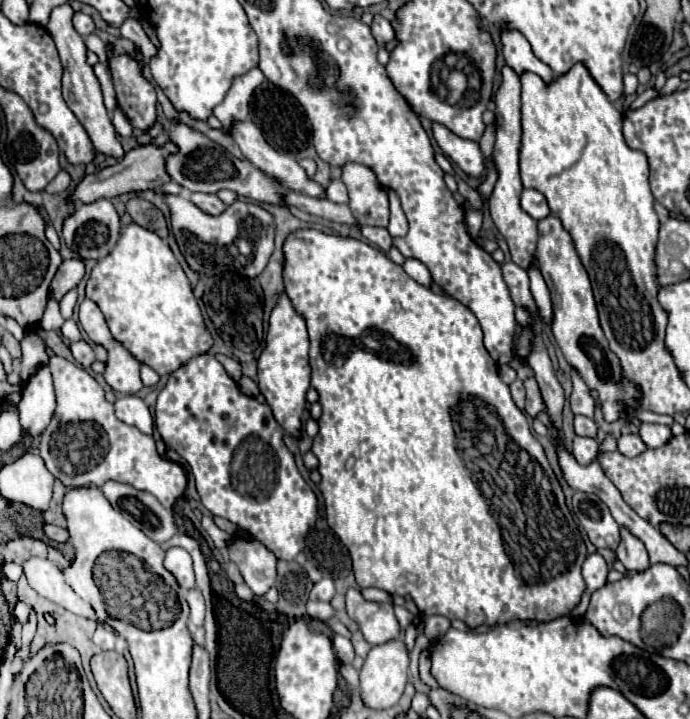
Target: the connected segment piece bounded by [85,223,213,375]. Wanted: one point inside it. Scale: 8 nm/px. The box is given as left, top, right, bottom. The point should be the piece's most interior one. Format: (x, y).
(147, 301)

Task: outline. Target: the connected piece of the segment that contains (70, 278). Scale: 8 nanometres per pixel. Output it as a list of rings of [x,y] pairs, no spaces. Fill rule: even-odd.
[[[81,259],[63,261],[63,265],[59,267],[59,271],[51,283],[51,297],[55,301],[61,301],[71,289],[75,289],[79,285],[83,275],[85,275],[85,265]]]

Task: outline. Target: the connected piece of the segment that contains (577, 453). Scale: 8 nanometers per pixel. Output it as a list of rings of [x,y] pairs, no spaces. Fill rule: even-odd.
[[[575,437],[575,441],[573,441],[573,457],[581,465],[589,465],[597,457],[597,449],[599,449],[599,445],[595,439]]]

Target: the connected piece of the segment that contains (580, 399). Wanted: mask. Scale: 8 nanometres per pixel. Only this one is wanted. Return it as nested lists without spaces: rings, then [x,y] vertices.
[[[573,371],[571,375],[573,379],[573,393],[569,397],[571,409],[575,415],[585,415],[585,417],[593,417],[595,411],[595,399],[589,393],[589,387],[583,383],[583,379]]]

